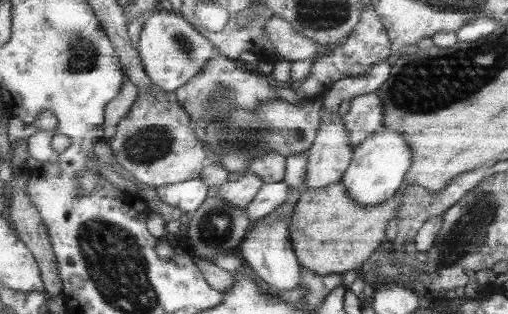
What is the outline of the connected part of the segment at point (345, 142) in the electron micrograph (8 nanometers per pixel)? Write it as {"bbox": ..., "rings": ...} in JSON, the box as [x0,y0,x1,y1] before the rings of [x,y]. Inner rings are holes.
{"bbox":[305,113,355,192],"rings":[[[336,113],[324,115],[322,119],[319,134],[309,148],[305,179],[308,192],[322,190],[342,181],[355,154],[345,118]]]}

